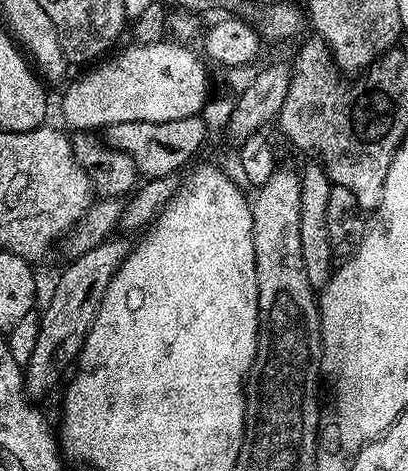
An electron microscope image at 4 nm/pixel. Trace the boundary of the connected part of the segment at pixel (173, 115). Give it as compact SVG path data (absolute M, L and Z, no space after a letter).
M163 40L158 43L152 44L131 44L132 46L120 51L118 54L113 53L106 59L99 61L96 65L89 67L90 69L86 74L76 79L64 92L60 108L65 122L71 127L73 131L77 130L91 130L97 131L112 126L114 123L133 123L134 120L145 121L147 123L161 123L167 120L185 119L186 116L198 116L202 110L205 109L206 103L209 101L210 95L210 80L208 72L203 62L196 58L195 54L188 48L184 47L183 43L171 40Z

